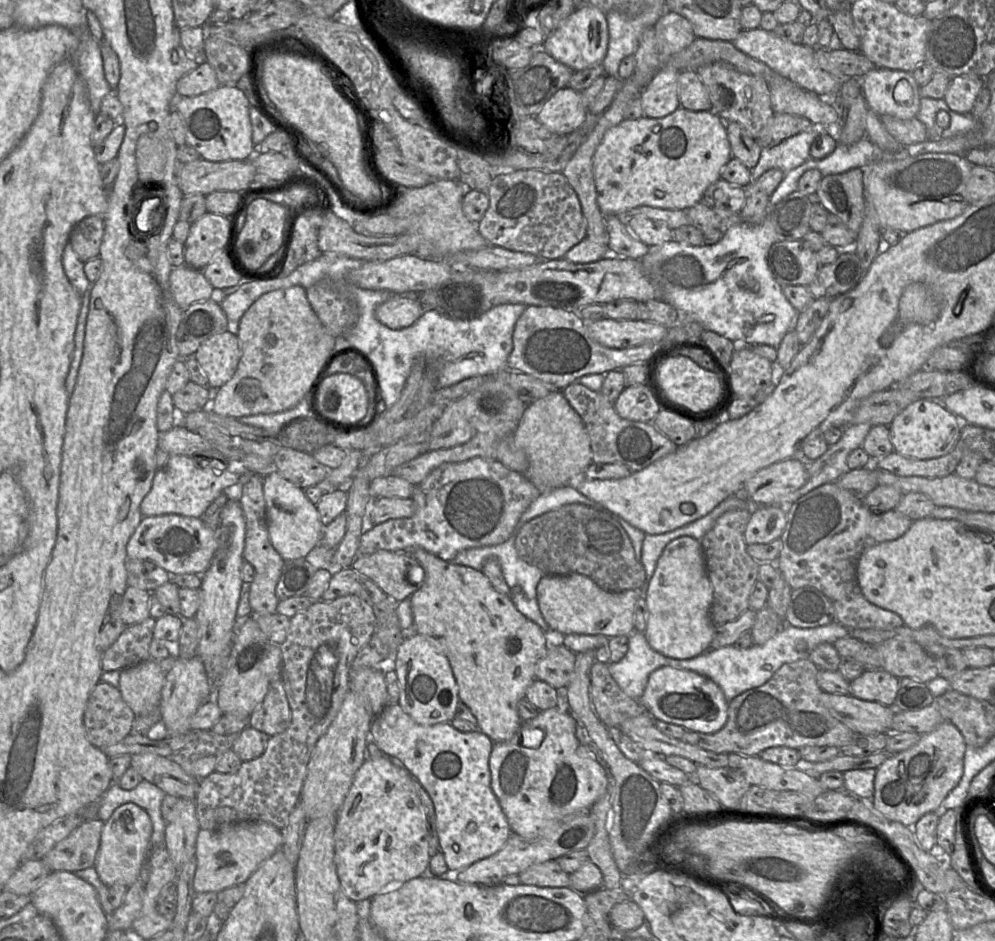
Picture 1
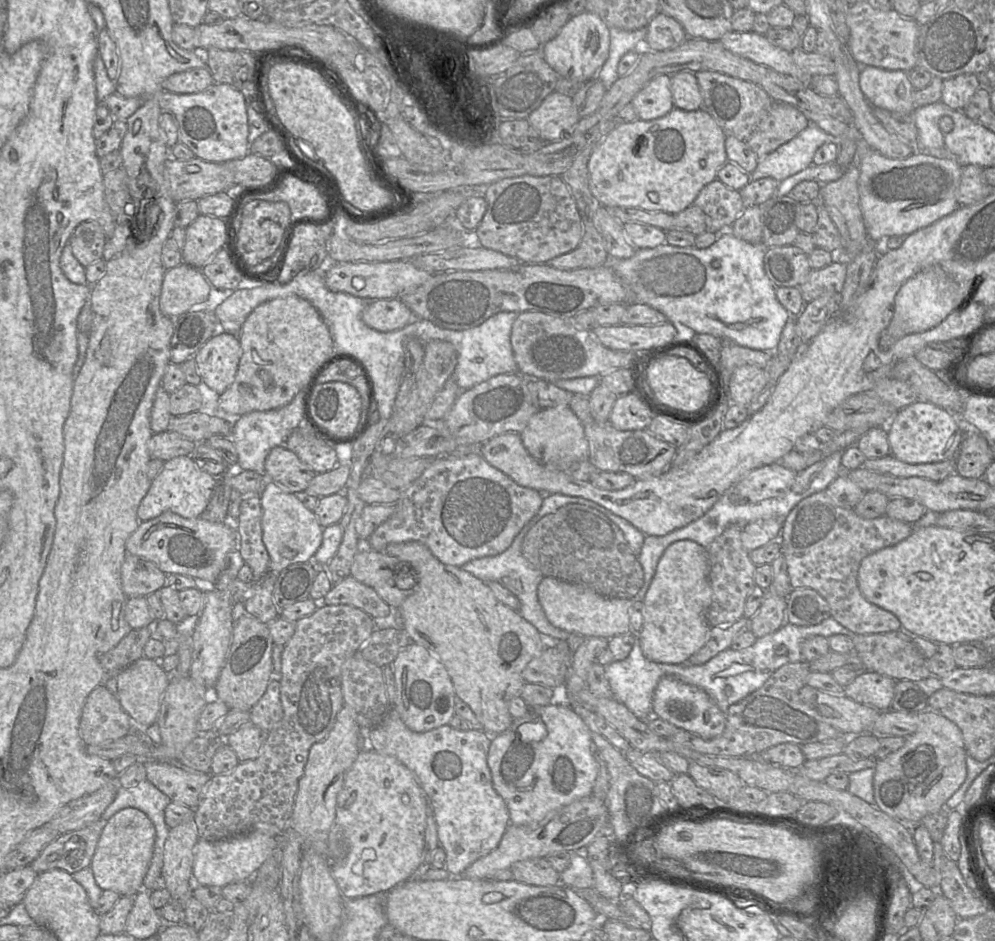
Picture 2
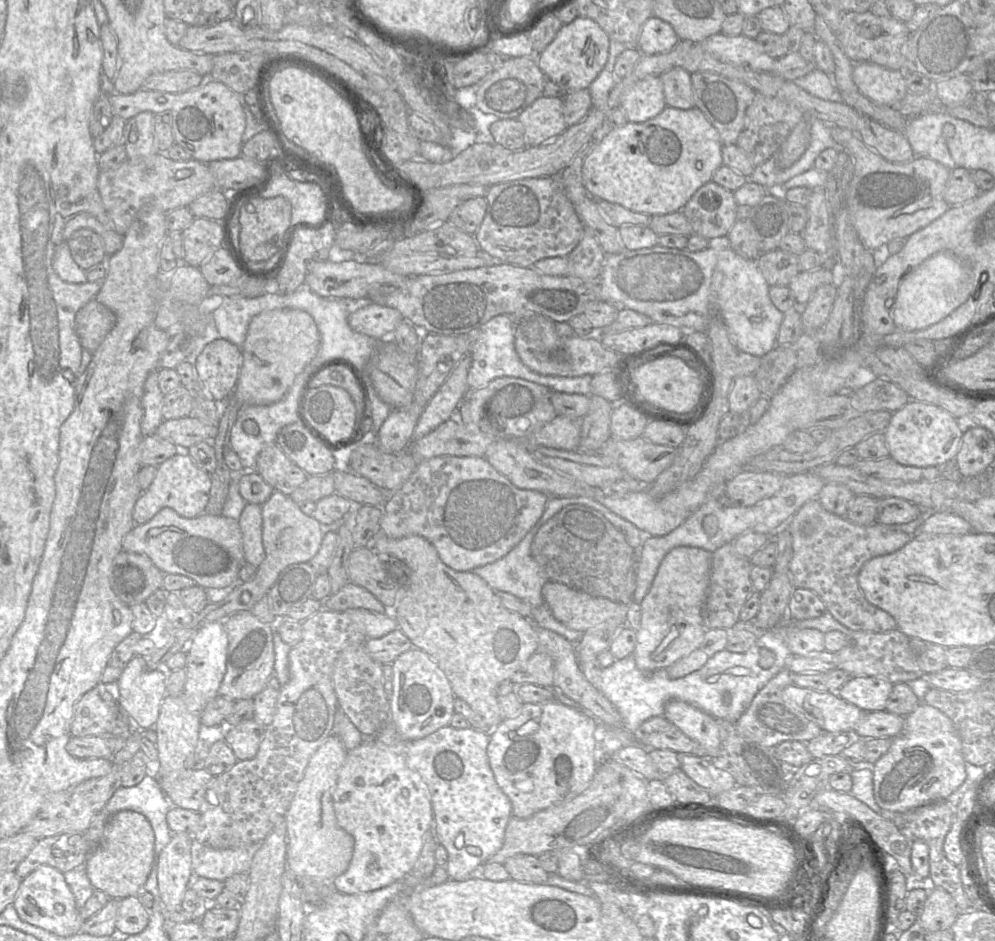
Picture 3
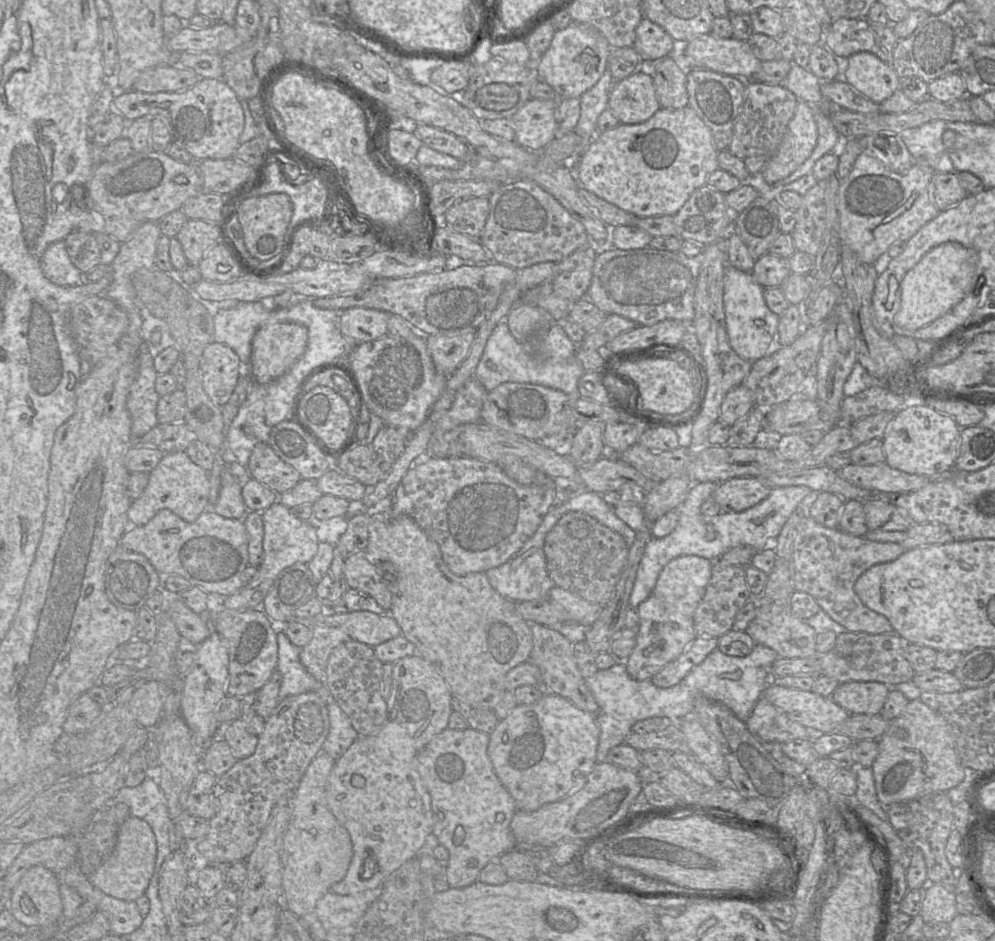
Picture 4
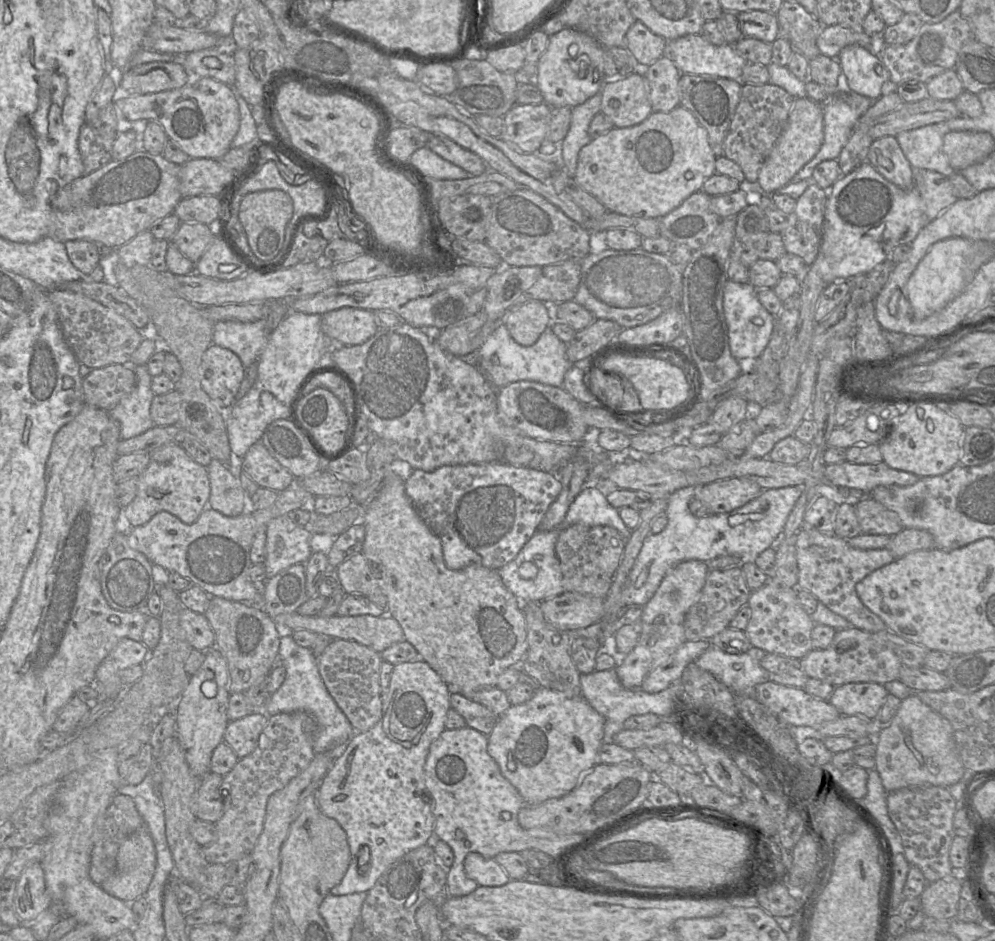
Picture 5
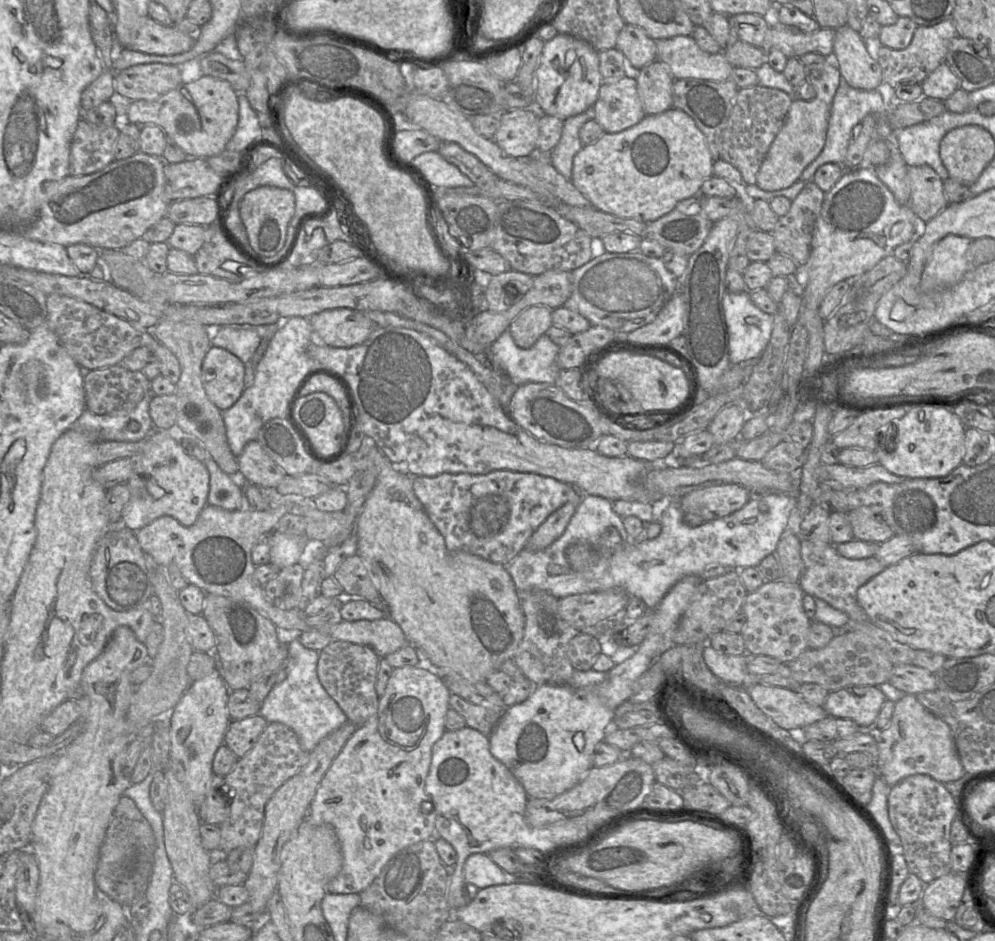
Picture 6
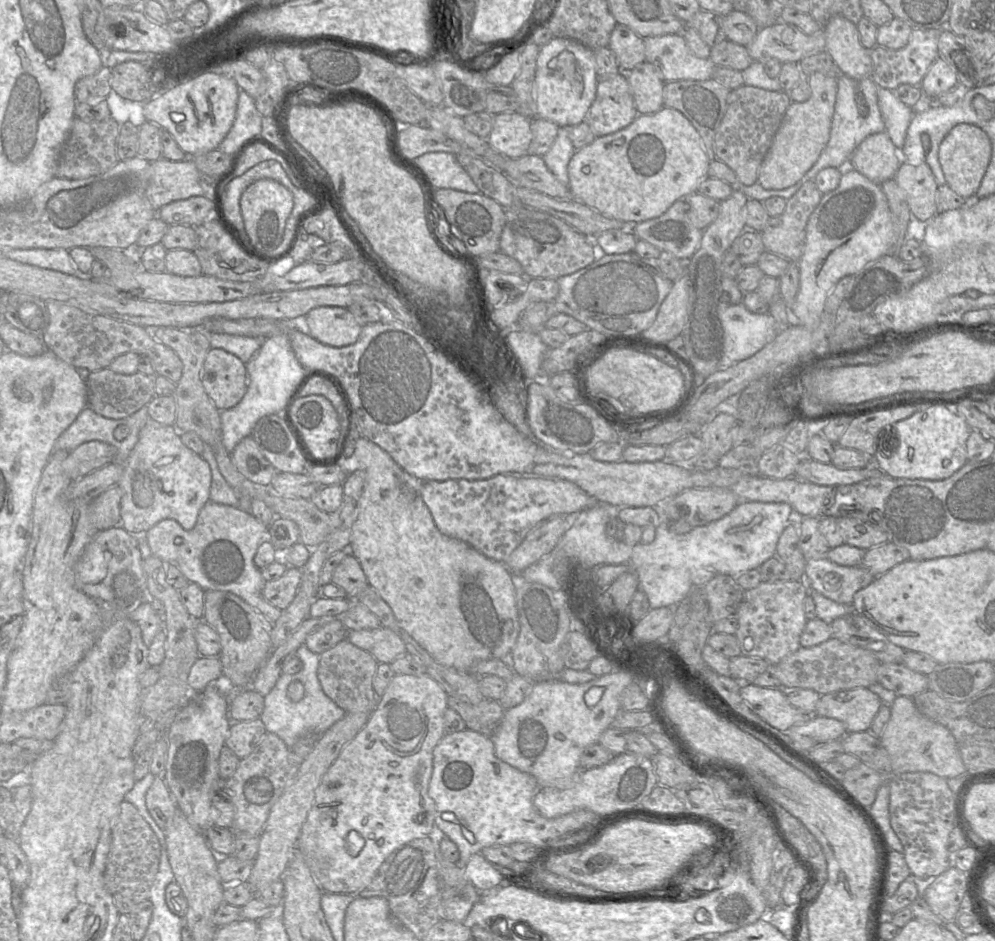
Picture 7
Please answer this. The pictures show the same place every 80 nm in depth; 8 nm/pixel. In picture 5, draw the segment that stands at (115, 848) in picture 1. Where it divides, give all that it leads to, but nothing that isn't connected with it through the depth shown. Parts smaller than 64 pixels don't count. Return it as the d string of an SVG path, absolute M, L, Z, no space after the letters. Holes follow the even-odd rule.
M146 826L120 845L114 873L100 887L111 896L132 903L145 895L156 868L156 850Z

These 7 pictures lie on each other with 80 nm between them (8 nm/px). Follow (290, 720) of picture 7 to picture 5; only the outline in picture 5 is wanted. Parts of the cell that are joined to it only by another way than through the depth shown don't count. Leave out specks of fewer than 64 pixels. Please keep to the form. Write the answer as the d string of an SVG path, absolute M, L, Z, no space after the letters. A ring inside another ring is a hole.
M285 636L280 638L278 663L286 669L284 682L270 695L262 710L268 716L297 711L313 715L318 725L314 742L315 754L346 746L356 731L327 690L319 672L318 657L311 649L299 646L291 636Z

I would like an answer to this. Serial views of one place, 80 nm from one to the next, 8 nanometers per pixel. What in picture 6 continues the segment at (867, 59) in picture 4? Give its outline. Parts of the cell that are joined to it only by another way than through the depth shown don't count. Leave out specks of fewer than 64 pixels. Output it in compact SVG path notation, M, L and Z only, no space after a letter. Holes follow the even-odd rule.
M841 26L835 29L833 55L839 63L839 71L851 87L861 90L883 89L882 69L878 61L873 59L866 47L866 42L859 32L849 26Z

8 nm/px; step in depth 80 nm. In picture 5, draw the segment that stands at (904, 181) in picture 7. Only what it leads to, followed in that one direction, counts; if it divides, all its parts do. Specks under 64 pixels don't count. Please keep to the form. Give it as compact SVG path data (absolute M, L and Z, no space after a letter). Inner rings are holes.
M918 170L914 186L919 191L929 221L936 219L958 199L950 178L931 170Z

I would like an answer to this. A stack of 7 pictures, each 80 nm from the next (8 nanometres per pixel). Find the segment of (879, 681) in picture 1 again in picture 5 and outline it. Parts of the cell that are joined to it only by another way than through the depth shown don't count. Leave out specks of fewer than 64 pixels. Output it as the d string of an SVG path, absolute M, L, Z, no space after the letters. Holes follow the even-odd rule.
M876 682L847 683L836 686L828 701L844 716L862 716L868 720L876 720L888 695L884 685Z

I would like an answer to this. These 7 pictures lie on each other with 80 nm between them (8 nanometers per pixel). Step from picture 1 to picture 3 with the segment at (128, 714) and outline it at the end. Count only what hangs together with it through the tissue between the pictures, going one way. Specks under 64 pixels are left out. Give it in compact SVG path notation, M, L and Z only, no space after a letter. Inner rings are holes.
M94 687L76 702L70 734L75 737L116 737L132 733L122 723L120 710L105 702Z

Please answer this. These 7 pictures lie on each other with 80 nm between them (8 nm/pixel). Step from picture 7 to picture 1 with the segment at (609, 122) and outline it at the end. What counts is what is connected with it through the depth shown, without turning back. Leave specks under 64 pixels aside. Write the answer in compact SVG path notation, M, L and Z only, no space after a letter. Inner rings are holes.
M661 67L640 93L644 117L662 118L680 107L677 79L680 71Z

